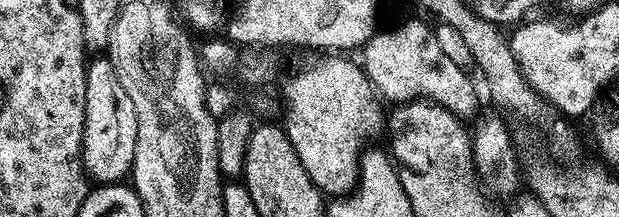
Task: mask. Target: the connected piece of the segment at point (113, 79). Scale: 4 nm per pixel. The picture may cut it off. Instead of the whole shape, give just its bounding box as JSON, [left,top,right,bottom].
[82,55,138,183]

